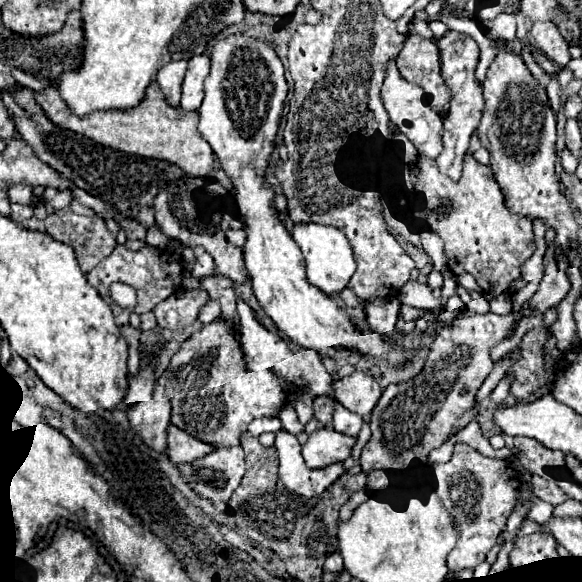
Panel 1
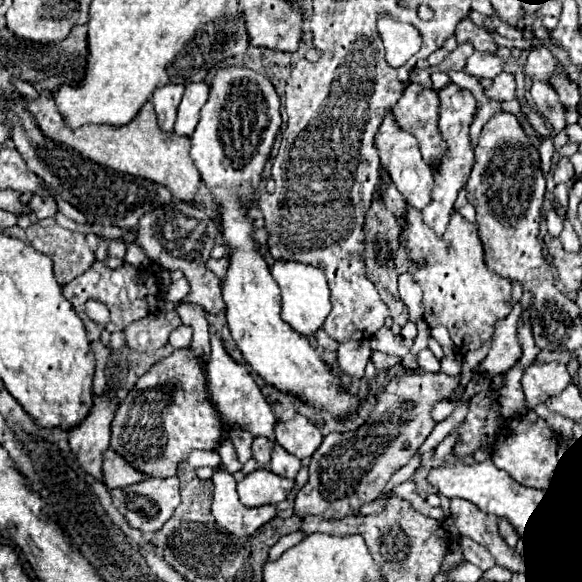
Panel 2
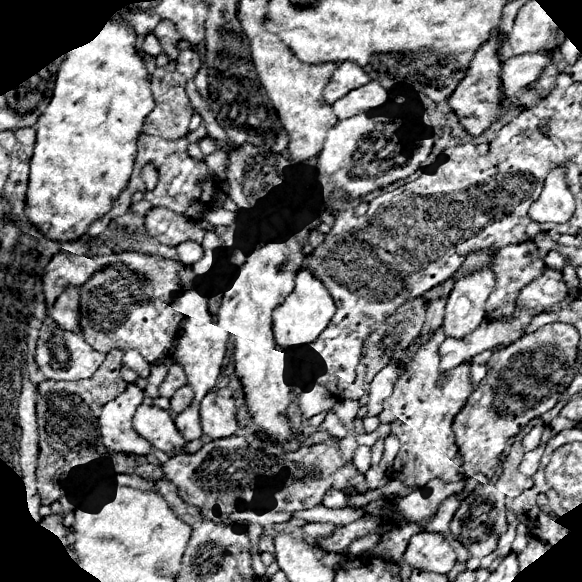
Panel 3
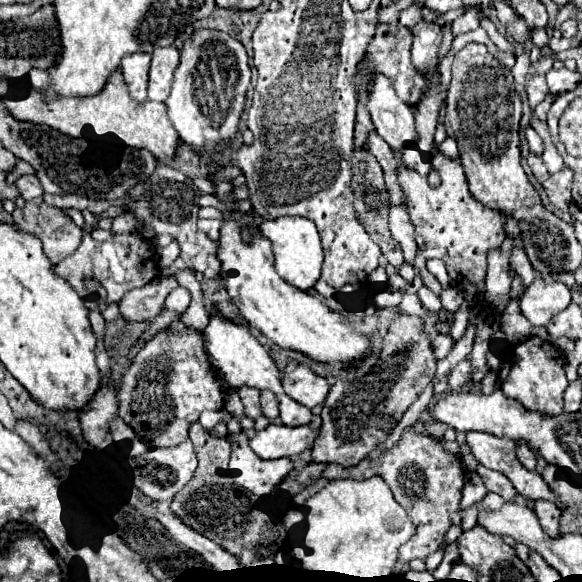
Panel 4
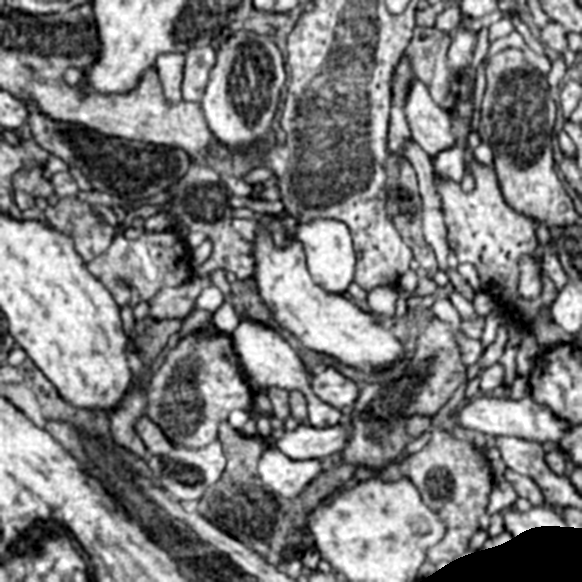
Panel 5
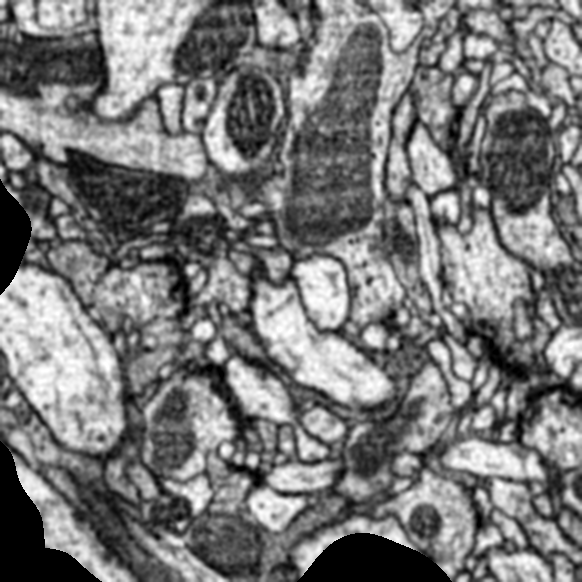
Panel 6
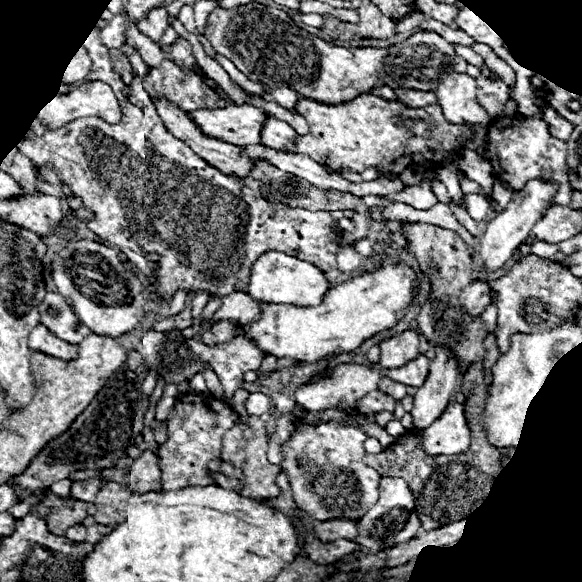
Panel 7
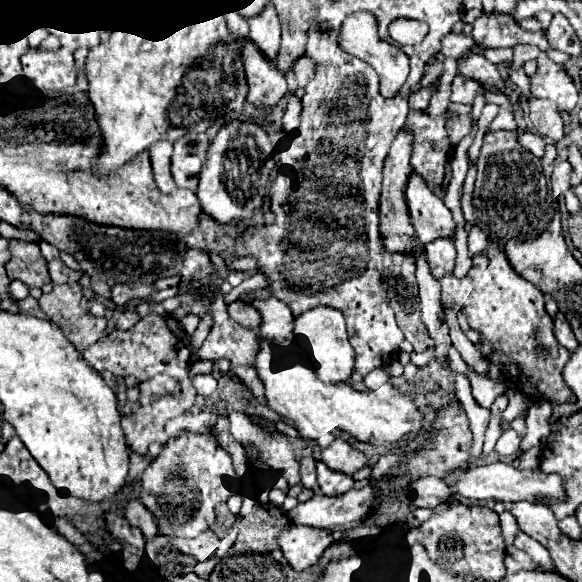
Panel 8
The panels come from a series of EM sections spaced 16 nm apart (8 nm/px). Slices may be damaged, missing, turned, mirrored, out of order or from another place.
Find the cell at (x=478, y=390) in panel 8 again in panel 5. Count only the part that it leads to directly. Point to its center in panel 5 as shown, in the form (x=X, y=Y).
(x=474, y=325)

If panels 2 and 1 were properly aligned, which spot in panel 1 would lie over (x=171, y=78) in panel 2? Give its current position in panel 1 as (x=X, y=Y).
(x=172, y=56)

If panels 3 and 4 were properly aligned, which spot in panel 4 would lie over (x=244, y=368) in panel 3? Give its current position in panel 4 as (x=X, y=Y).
(x=284, y=336)

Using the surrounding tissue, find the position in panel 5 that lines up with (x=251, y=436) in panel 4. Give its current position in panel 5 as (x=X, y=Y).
(x=280, y=437)

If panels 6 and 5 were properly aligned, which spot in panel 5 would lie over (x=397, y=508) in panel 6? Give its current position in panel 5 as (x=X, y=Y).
(x=410, y=470)

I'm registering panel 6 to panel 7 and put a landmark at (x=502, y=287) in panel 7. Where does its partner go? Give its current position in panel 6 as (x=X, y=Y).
(x=428, y=482)

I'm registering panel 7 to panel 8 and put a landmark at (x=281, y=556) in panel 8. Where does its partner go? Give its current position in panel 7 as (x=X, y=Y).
(x=447, y=457)

